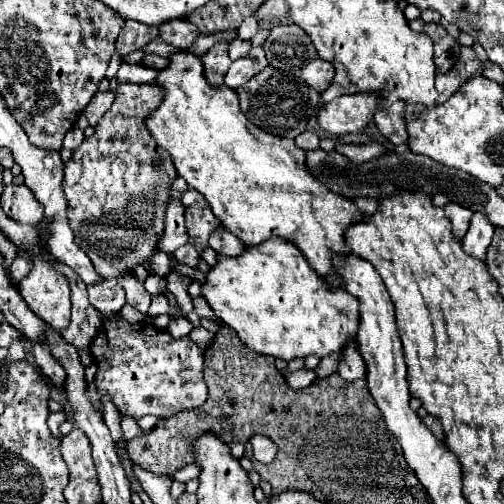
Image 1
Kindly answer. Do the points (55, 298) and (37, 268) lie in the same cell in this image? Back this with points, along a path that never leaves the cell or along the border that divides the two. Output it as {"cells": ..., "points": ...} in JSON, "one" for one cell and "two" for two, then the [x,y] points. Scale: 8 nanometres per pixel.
{"cells":"one","points":[[57,292]]}

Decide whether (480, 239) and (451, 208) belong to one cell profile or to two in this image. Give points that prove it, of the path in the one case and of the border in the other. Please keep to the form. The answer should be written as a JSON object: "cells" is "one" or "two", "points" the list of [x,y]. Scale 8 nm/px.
{"cells":"two","points":[[462,240],[464,238],[464,235],[468,232],[468,227],[473,212]]}

